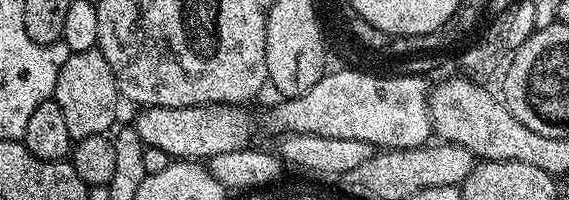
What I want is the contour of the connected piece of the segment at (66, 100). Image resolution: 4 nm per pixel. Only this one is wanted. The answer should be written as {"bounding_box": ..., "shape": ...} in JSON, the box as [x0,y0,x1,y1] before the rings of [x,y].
{"bounding_box":[53,48,121,139],"shape":[[[97,48],[71,53],[69,60],[61,64],[53,100],[65,116],[65,125],[69,127],[72,139],[107,134],[116,125],[115,113],[119,110],[119,102],[121,103],[121,95],[115,83],[113,68],[109,68],[109,60],[105,60],[105,56]]]}

